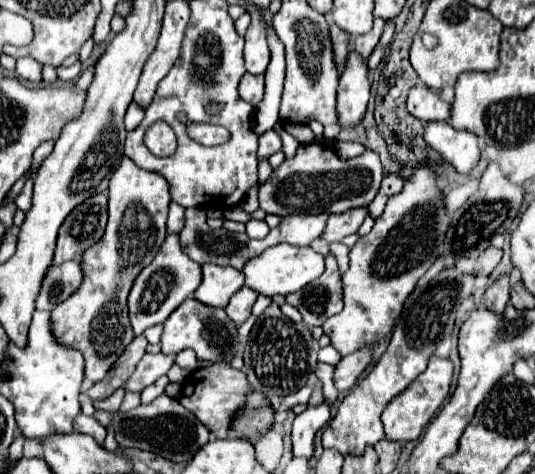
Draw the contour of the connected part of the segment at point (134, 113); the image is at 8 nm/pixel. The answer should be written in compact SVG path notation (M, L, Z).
M132 103L126 111L126 131L134 131L134 127L138 127L142 119L144 119L144 109L140 109L136 103Z

